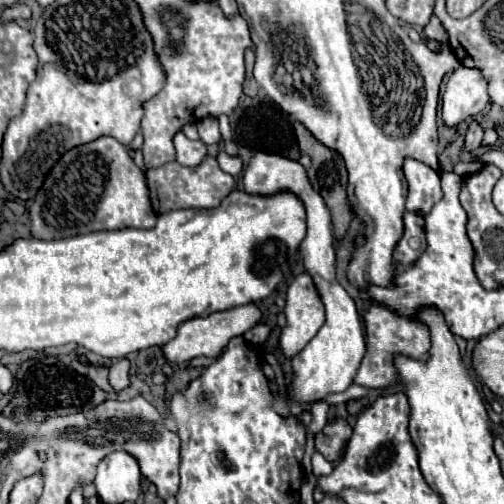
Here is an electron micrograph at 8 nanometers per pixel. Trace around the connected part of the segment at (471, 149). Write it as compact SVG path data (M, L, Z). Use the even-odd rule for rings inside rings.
M473 123L473 125L467 129L463 151L465 151L465 153L475 153L475 151L479 149L479 145L481 145L481 137L483 137L483 129L481 129L477 123Z

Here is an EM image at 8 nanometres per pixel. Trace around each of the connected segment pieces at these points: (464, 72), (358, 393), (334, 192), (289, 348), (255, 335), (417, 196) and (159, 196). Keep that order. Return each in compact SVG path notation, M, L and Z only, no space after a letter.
M465 65L455 69L441 99L441 115L445 125L453 127L467 117L481 113L489 103L487 87L489 83L481 77L481 73L477 73L477 69L469 69Z
M352 383L345 391L336 394L330 394L324 398L324 401L330 405L338 405L347 403L350 400L355 400L364 397L368 390L356 383Z
M297 121L295 127L295 133L297 133L297 143L299 143L299 149L301 153L307 153L311 157L311 167L307 171L309 179L311 179L311 185L317 189L317 193L321 193L321 197L325 199L325 205L331 213L331 223L333 223L333 233L337 239L341 239L351 221L353 221L353 207L349 205L349 199L347 199L347 169L345 169L345 161L341 161L341 153L337 153L335 149L329 149L325 145L321 145L313 133L309 133L309 129L305 129L305 125L301 121Z
M309 273L297 275L289 285L285 317L287 327L281 331L279 345L287 357L295 357L317 335L317 329L321 329L321 325L325 323L325 305L321 305L321 295L317 293L317 287L313 285L313 277L309 277Z
M259 323L255 329L251 329L249 333L245 333L243 337L249 341L249 343L255 343L255 345L261 345L271 333L271 327L267 323Z
M407 157L403 163L403 173L409 183L407 211L423 211L421 215L427 215L433 203L437 203L443 195L437 171L413 157Z
M207 155L205 161L201 161L201 165L193 169L183 167L177 161L169 161L157 169L147 169L145 177L147 177L149 195L151 195L151 205L157 215L169 213L173 209L187 209L187 207L213 209L225 199L225 195L233 191L233 185L235 185L235 179L229 173L223 173L219 169L217 159L213 155Z

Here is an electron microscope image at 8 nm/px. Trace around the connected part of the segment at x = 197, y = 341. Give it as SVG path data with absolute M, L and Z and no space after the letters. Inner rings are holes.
M249 303L249 305L239 305L233 309L225 309L225 311L217 311L211 313L209 317L195 317L185 321L183 325L179 325L179 333L175 339L171 339L165 347L163 347L163 355L169 363L177 363L183 365L187 361L191 361L193 357L205 355L205 357L219 357L223 347L229 343L231 337L235 335L243 335L245 331L249 331L251 327L255 327L261 321L263 313L257 305Z

